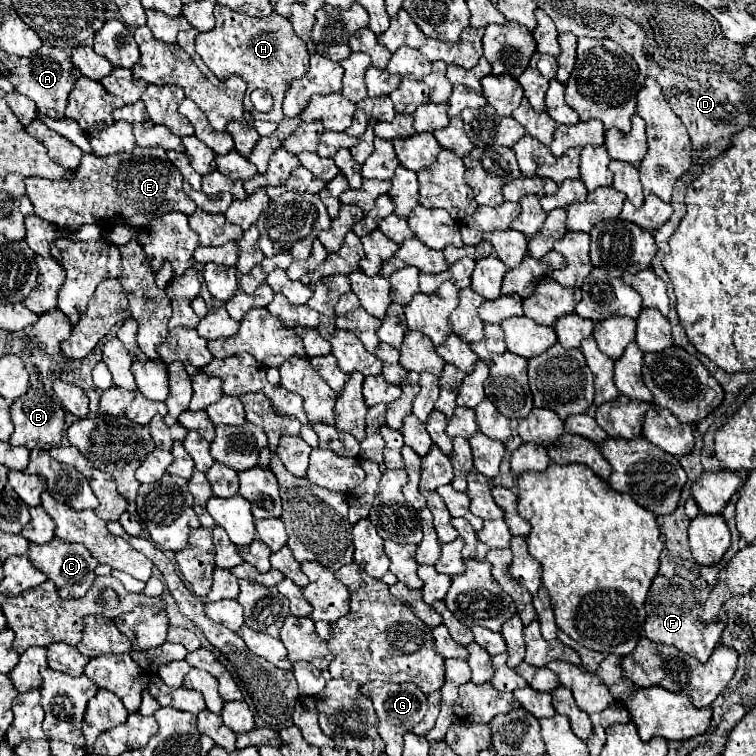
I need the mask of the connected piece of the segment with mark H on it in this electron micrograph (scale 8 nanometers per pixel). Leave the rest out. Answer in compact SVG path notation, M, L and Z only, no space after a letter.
M215 6L215 20L217 24L213 30L197 34L197 54L219 80L225 80L229 74L241 74L245 78L247 94L243 106L253 112L255 120L261 120L261 112L255 112L249 94L257 88L267 90L273 96L273 108L271 112L263 114L263 120L281 122L281 104L289 82L305 76L305 72L309 70L309 54L305 42L297 38L287 18L279 14L271 14L271 18L251 18L229 10L227 6Z

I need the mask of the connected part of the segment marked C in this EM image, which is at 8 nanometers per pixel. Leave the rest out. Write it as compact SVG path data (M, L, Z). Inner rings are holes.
M57 538L53 542L47 542L47 544L33 544L31 542L29 558L39 570L43 570L55 582L57 592L59 592L61 598L81 598L89 590L93 580L95 580L95 572L93 570L97 566L97 560L81 544L61 542Z

